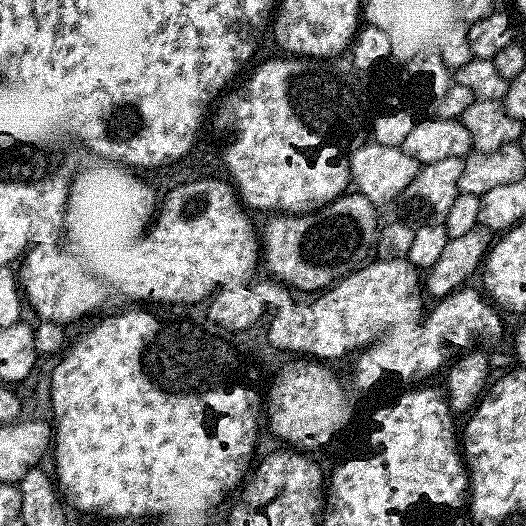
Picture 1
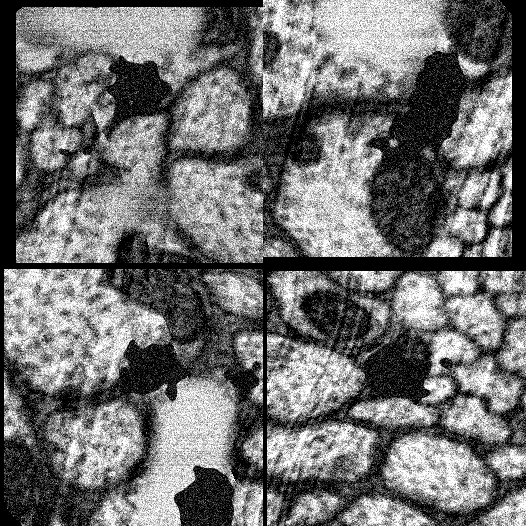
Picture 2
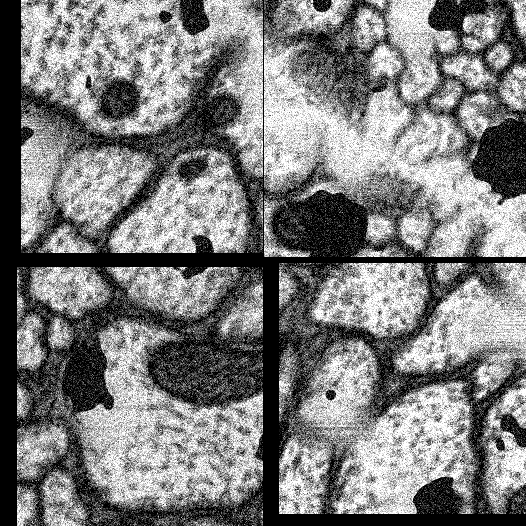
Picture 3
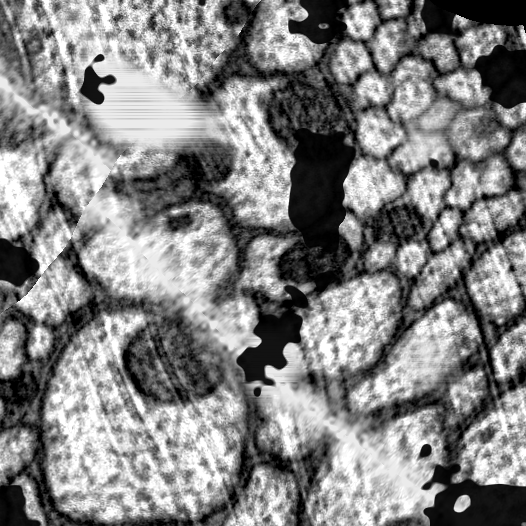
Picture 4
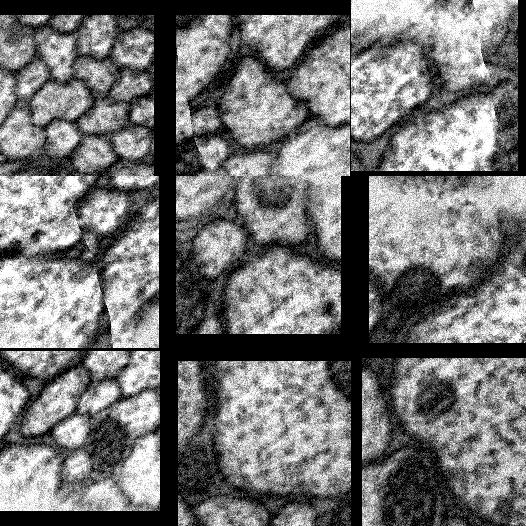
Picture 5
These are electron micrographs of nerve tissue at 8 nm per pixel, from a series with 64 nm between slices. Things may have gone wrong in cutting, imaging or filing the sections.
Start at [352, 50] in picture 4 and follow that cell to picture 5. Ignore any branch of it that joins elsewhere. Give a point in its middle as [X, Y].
[94, 153]

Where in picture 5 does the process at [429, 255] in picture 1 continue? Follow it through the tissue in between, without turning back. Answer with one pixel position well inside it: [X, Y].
[71, 433]

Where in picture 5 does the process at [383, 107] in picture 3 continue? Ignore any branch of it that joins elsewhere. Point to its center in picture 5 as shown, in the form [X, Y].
[18, 138]

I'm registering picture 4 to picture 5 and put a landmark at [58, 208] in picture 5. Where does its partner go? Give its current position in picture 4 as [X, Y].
[498, 445]

